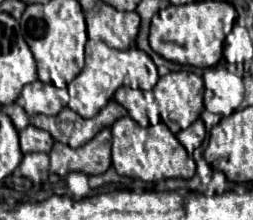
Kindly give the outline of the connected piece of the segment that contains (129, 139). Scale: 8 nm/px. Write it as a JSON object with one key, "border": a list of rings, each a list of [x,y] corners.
{"border":[[[122,117],[112,125],[112,167],[116,169],[118,175],[142,179],[148,183],[164,181],[170,177],[190,179],[196,173],[196,163],[188,157],[186,149],[164,123],[142,129],[130,117]]]}

